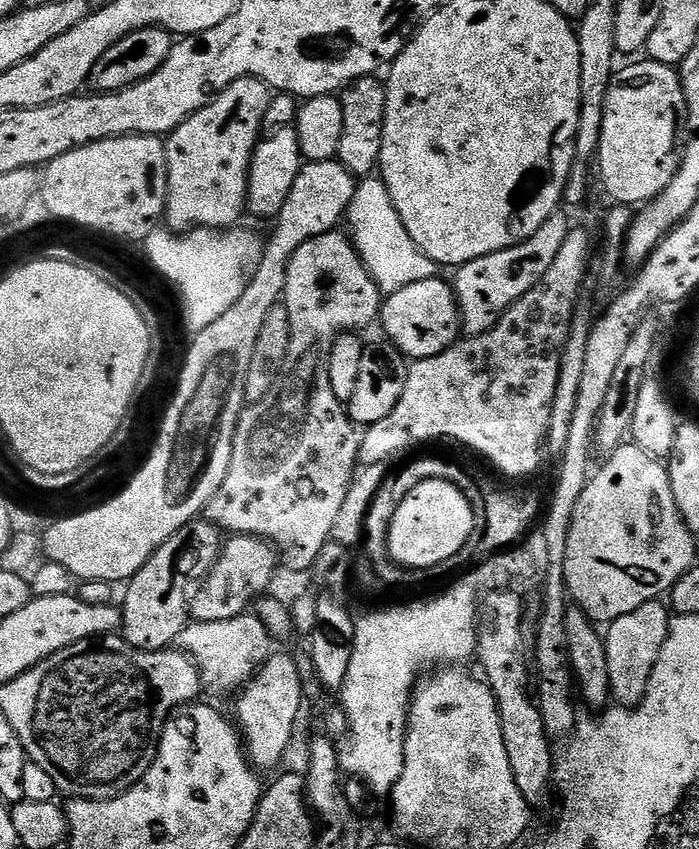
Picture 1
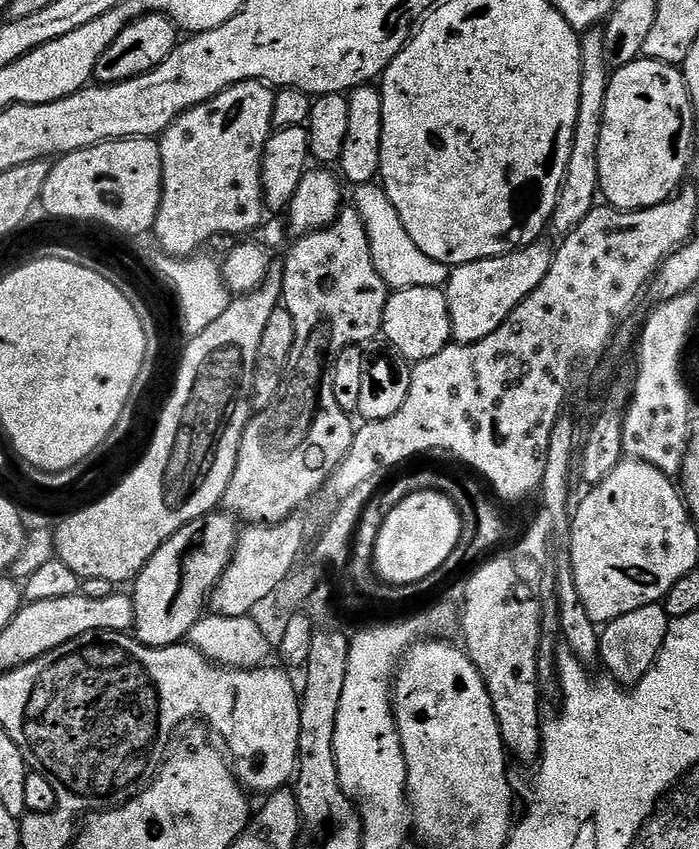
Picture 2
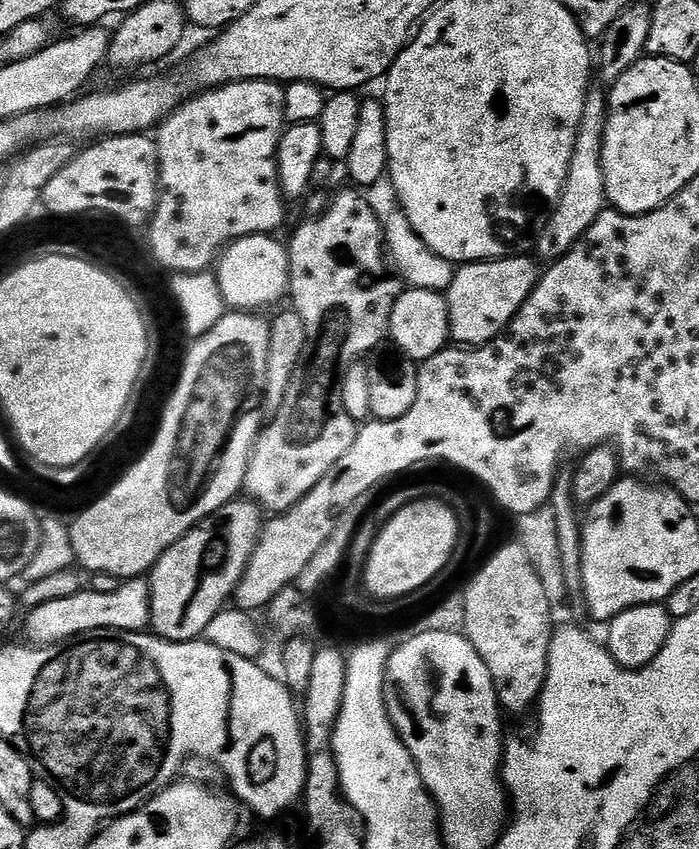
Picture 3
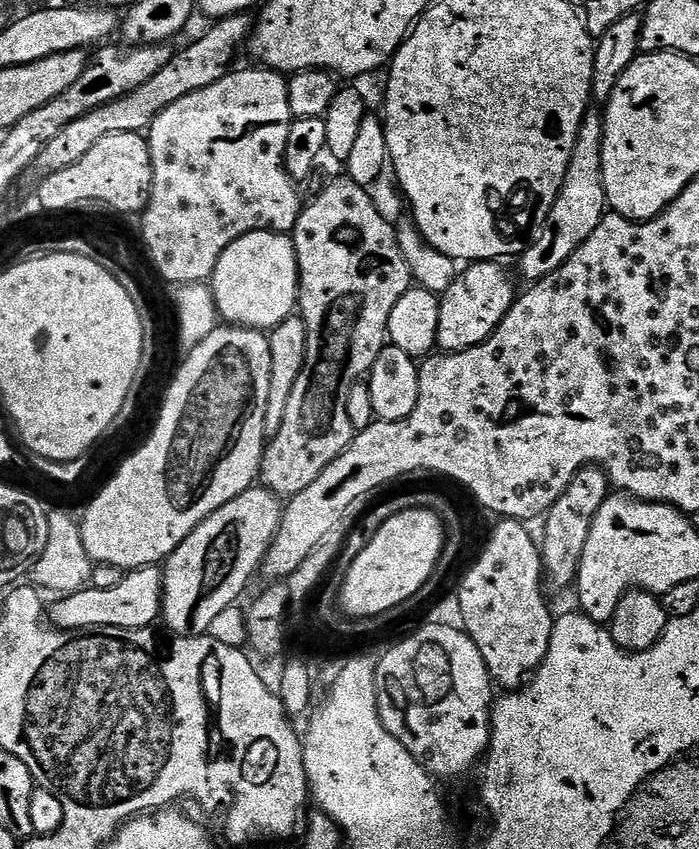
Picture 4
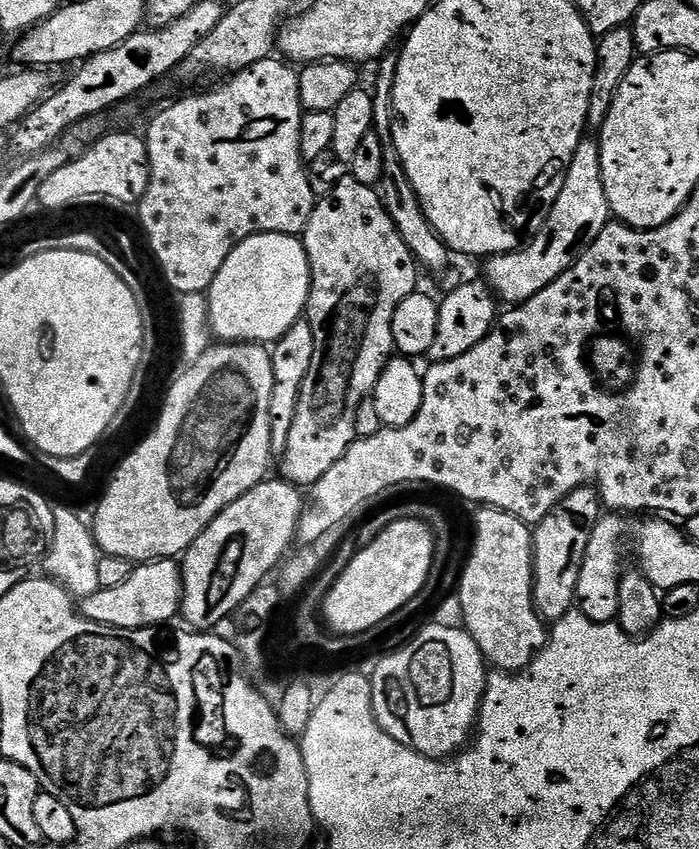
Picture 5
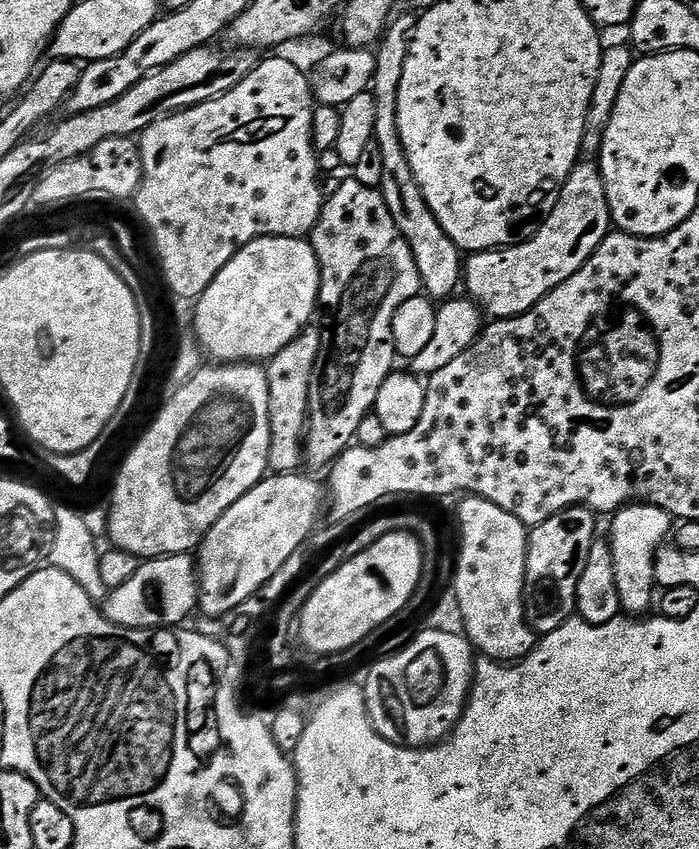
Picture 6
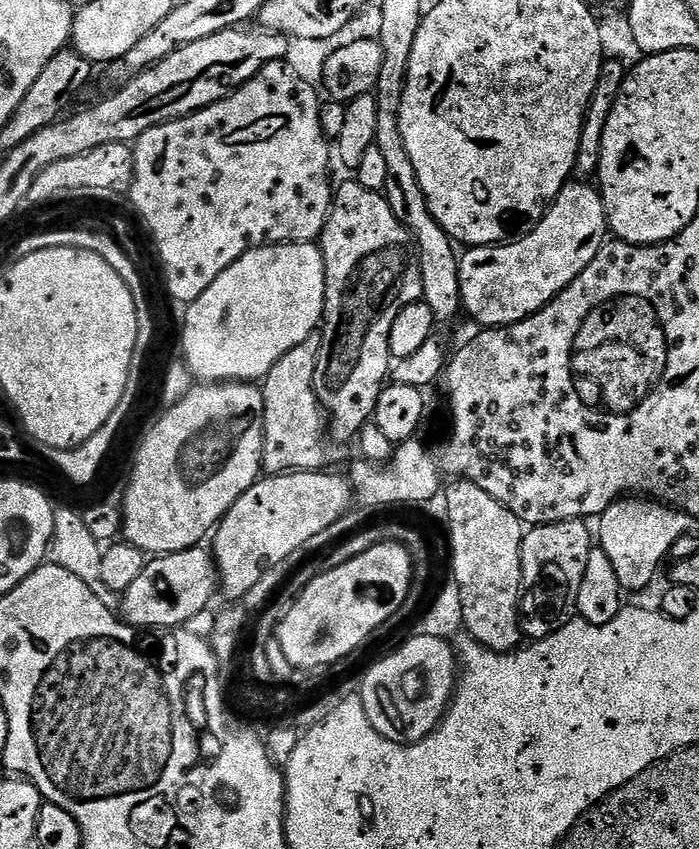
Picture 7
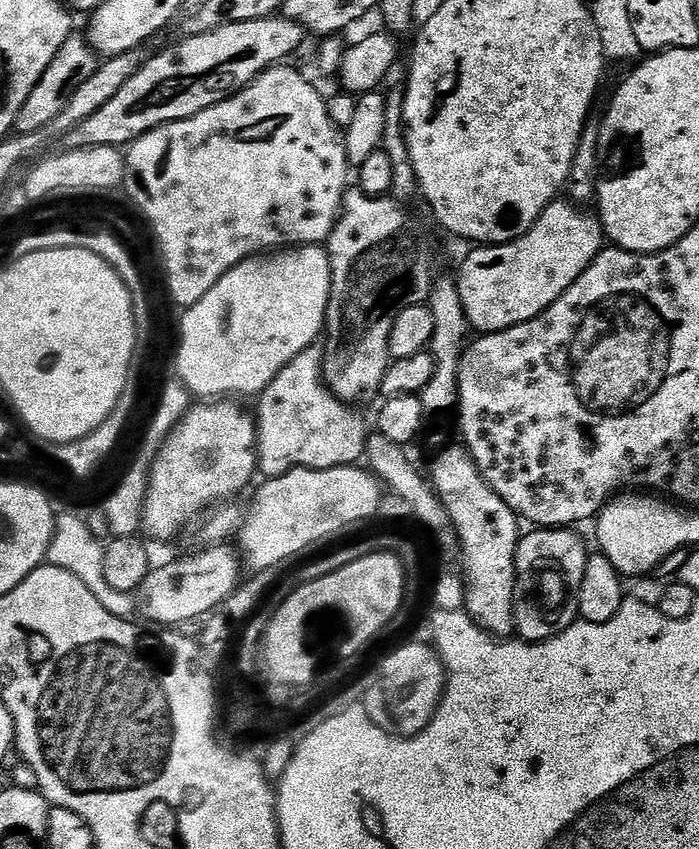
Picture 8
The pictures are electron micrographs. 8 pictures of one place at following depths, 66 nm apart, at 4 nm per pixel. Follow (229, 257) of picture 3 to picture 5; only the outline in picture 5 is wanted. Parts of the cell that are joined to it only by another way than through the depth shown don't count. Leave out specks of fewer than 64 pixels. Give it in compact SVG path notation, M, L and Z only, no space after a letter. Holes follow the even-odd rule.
M258 234L246 238L222 262L222 270L206 293L208 298L208 322L210 332L217 341L238 344L262 344L271 346L305 315L310 294L310 262L306 258L304 241L300 236L286 234Z

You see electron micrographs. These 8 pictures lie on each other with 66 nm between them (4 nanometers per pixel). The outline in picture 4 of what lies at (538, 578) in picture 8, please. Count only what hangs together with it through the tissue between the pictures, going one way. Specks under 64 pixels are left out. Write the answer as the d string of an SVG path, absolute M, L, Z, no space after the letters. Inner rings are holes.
M589 466L574 474L570 486L566 486L558 502L554 502L554 506L543 521L545 524L544 544L542 540L542 572L547 583L549 580L554 587L564 588L575 581L576 572L580 569L582 550L586 550L586 538L590 534L590 526L609 494L608 475L599 466Z

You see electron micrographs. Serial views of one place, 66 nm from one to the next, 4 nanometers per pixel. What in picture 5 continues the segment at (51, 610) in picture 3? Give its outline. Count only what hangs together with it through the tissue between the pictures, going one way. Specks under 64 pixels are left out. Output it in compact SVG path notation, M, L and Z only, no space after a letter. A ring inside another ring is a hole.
M175 559L153 560L133 567L130 578L121 582L119 586L101 588L99 592L90 594L82 600L82 615L88 620L93 620L106 626L115 628L150 628L164 626L167 620L177 619L180 611L180 600L184 597L184 579L180 576L181 565Z

